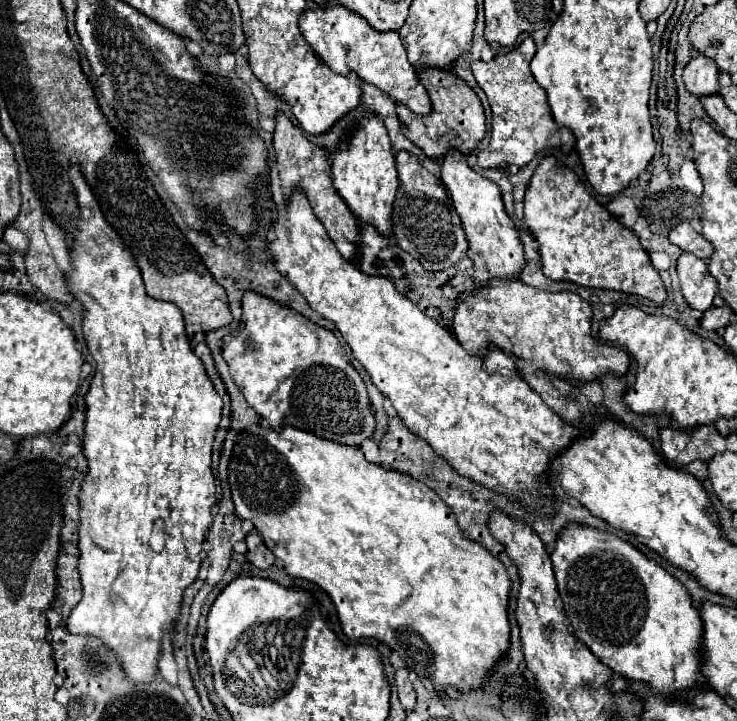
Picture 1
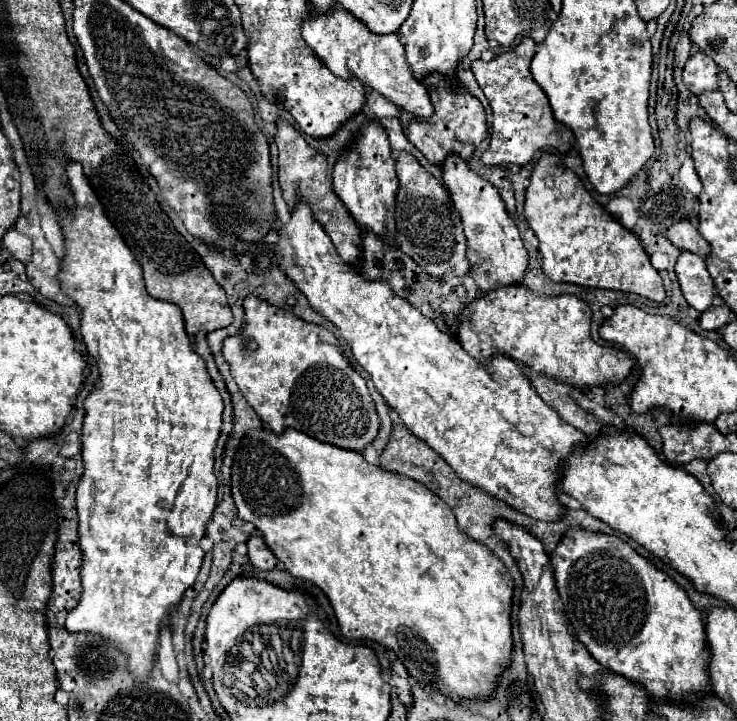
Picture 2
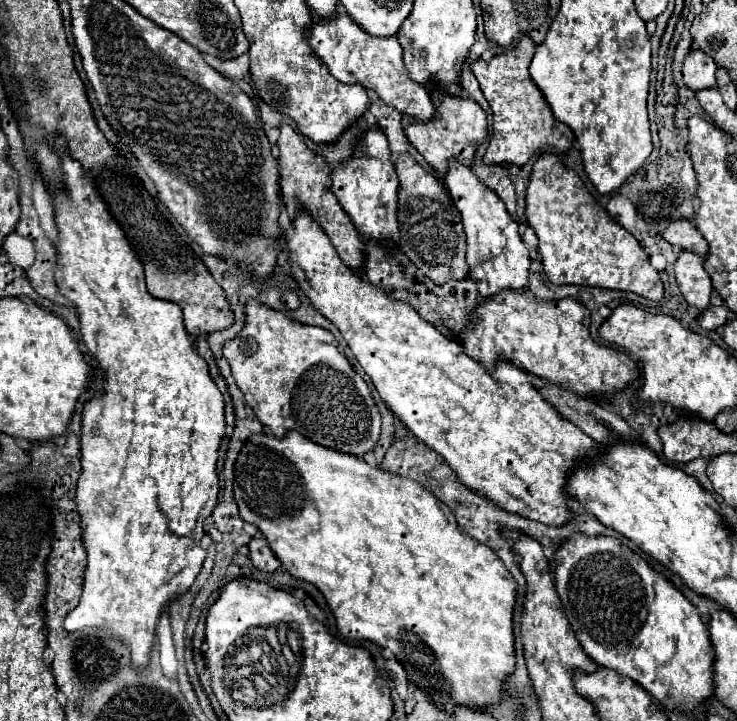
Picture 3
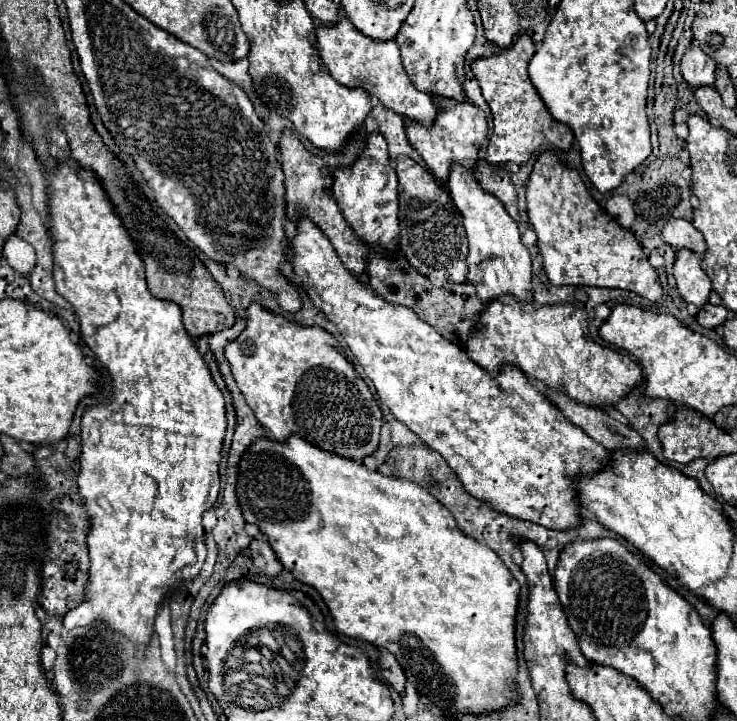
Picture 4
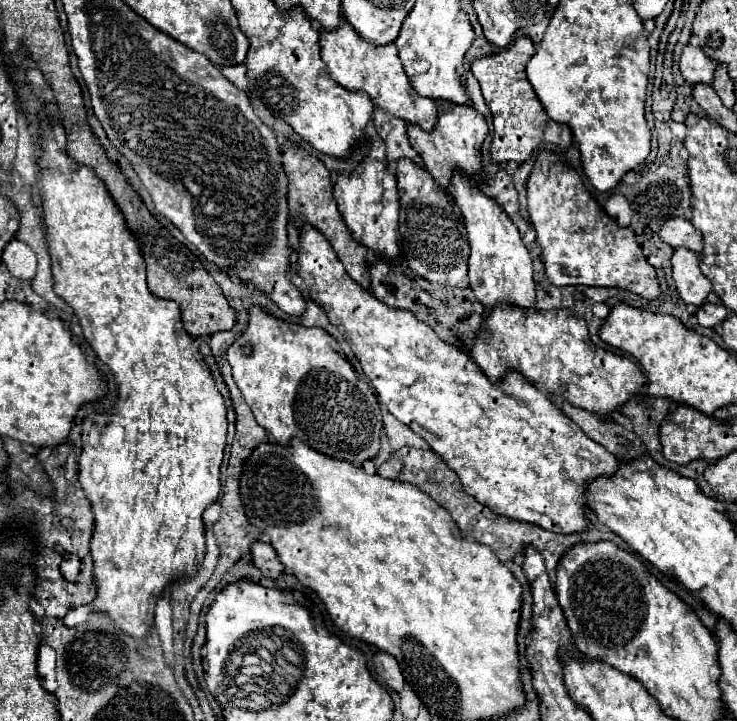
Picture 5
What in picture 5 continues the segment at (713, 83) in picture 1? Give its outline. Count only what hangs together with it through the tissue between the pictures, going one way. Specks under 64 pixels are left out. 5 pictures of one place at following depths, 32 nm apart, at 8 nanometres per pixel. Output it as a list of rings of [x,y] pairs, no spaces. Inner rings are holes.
[[[686,44],[682,50],[682,58],[680,58],[680,72],[684,76],[686,82],[694,84],[710,84],[714,78],[714,68],[716,62],[712,58],[708,58],[700,46],[692,46]]]

